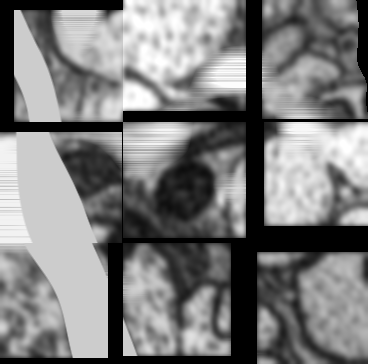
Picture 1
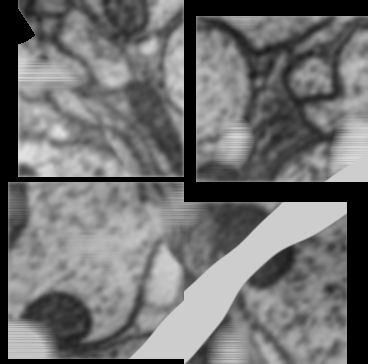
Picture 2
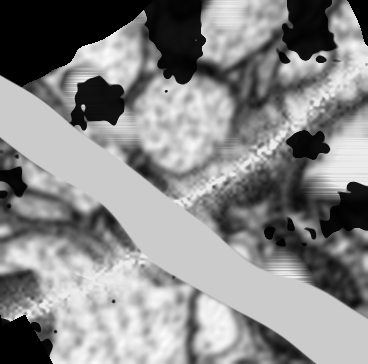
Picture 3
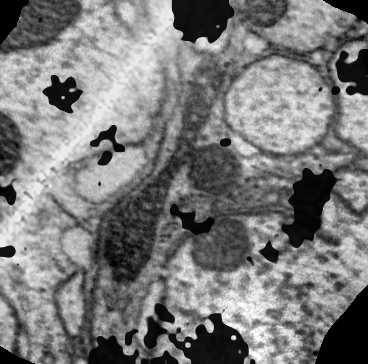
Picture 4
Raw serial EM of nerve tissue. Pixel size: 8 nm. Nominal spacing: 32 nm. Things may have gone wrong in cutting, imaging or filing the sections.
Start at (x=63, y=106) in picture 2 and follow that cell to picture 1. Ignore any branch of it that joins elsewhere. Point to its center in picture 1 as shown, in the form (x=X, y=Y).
(x=281, y=45)

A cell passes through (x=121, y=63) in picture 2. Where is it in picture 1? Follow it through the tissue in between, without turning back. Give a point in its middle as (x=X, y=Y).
(x=274, y=98)

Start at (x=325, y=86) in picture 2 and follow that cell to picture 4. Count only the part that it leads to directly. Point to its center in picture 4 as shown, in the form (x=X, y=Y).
(x=359, y=189)

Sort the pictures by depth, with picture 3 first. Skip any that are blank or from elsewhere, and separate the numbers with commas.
3, 1, 4, 2

